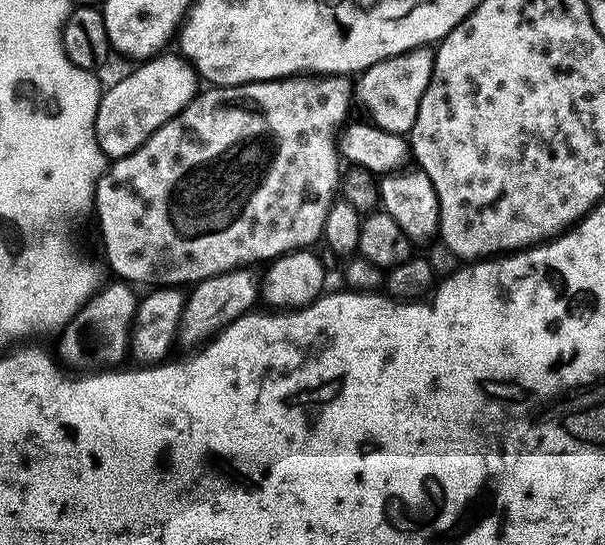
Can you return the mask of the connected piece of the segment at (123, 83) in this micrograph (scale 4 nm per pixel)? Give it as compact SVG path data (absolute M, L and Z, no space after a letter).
M159 53L137 64L135 71L107 86L96 109L94 136L108 157L121 157L140 149L160 125L180 113L199 94L200 76L181 54Z

